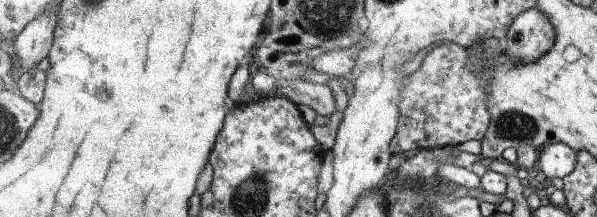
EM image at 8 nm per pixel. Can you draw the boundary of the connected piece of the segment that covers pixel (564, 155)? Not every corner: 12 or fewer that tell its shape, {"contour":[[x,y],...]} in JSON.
{"contour":[[551,143],[536,161],[551,179],[576,169],[578,151]]}

